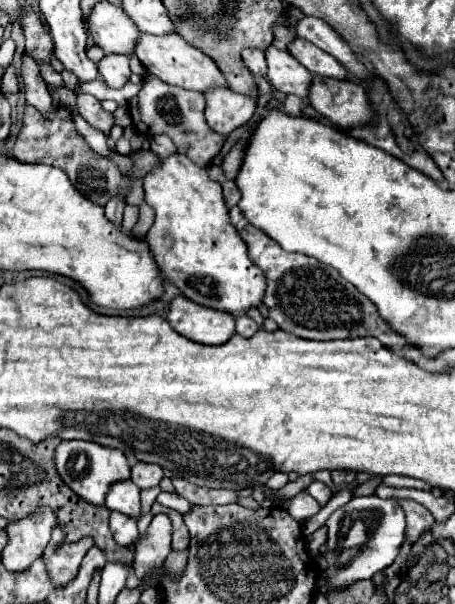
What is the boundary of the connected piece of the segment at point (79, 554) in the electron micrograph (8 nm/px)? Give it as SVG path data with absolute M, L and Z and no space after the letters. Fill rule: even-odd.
M60 526L52 530L52 538L44 550L44 560L46 568L50 572L50 578L56 586L64 586L70 582L84 558L84 554L94 546L90 538L80 538L78 542L66 542L64 532Z

